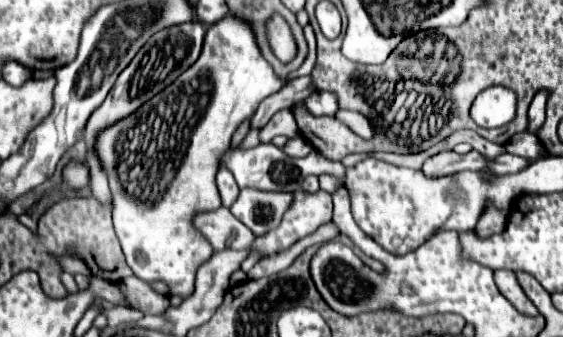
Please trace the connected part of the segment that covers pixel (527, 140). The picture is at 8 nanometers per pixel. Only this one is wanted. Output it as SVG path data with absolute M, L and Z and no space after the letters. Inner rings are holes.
M528 131L514 135L514 137L510 139L510 143L506 143L504 147L506 147L506 153L518 155L518 157L530 161L530 163L534 163L534 161L546 157L546 151L544 151L542 143L538 141L538 137L532 135L532 133L528 133Z

